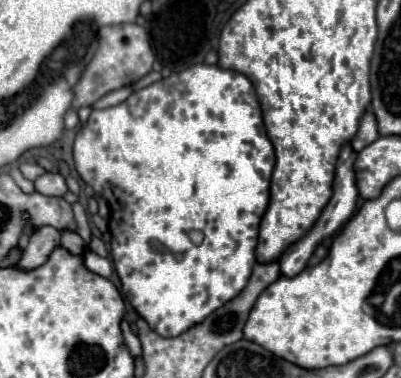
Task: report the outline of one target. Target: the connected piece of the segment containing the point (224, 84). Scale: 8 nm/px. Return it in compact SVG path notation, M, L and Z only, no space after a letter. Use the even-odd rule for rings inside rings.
M194 64L180 72L170 74L168 78L162 78L142 90L132 92L122 104L104 108L104 110L92 110L86 126L76 134L74 140L74 164L80 174L80 178L94 188L96 194L100 194L108 206L110 206L110 254L115 271L122 282L122 292L128 298L128 302L138 310L138 314L154 328L160 336L178 336L186 328L202 322L210 312L224 306L228 300L238 296L244 286L248 284L248 278L252 274L252 268L256 264L254 248L258 244L258 226L262 220L262 214L268 206L268 188L270 188L270 176L274 170L274 150L266 136L266 128L262 122L260 104L254 92L252 82L234 70L224 70L218 66L208 64ZM192 232L202 234L202 242L192 242Z

